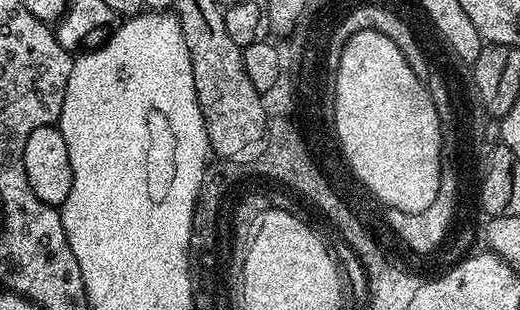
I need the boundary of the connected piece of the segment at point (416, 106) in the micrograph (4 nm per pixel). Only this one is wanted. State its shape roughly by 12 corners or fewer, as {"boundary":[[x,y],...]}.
{"boundary":[[376,30],[341,45],[335,130],[360,182],[428,210],[427,85]]}

